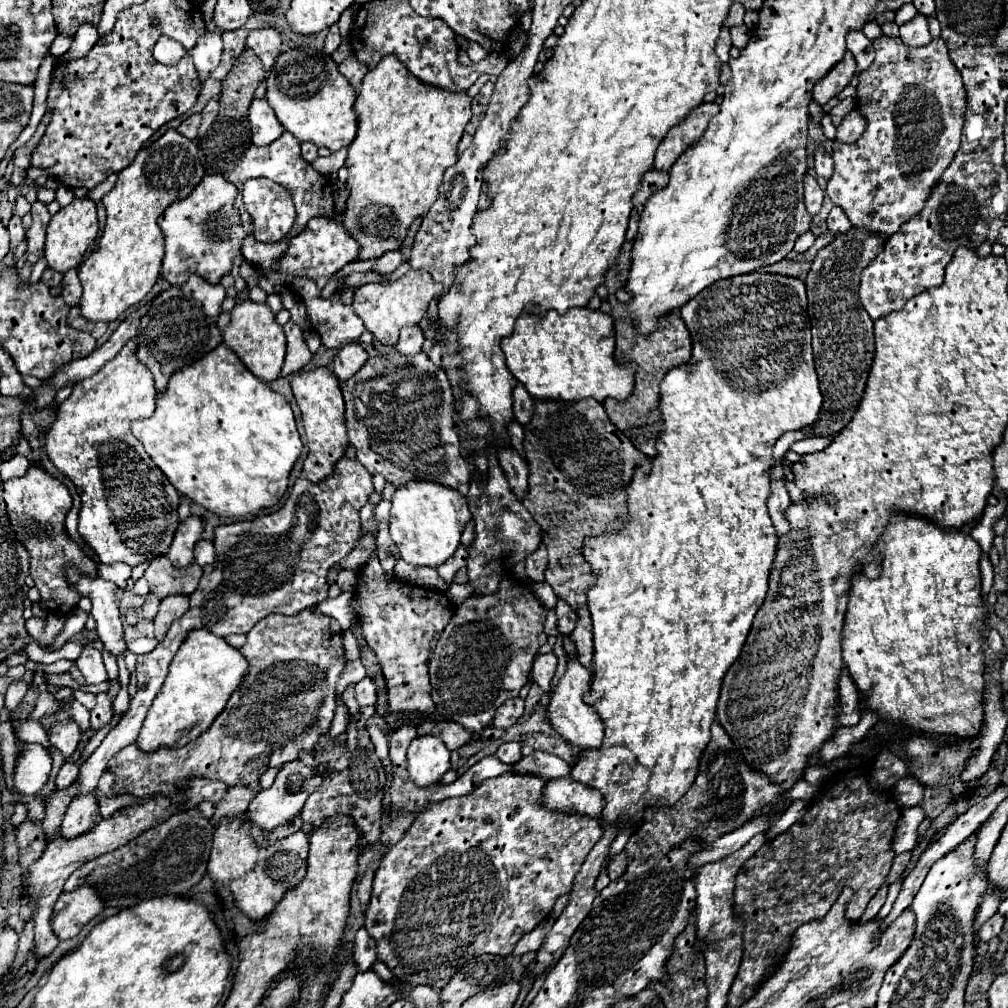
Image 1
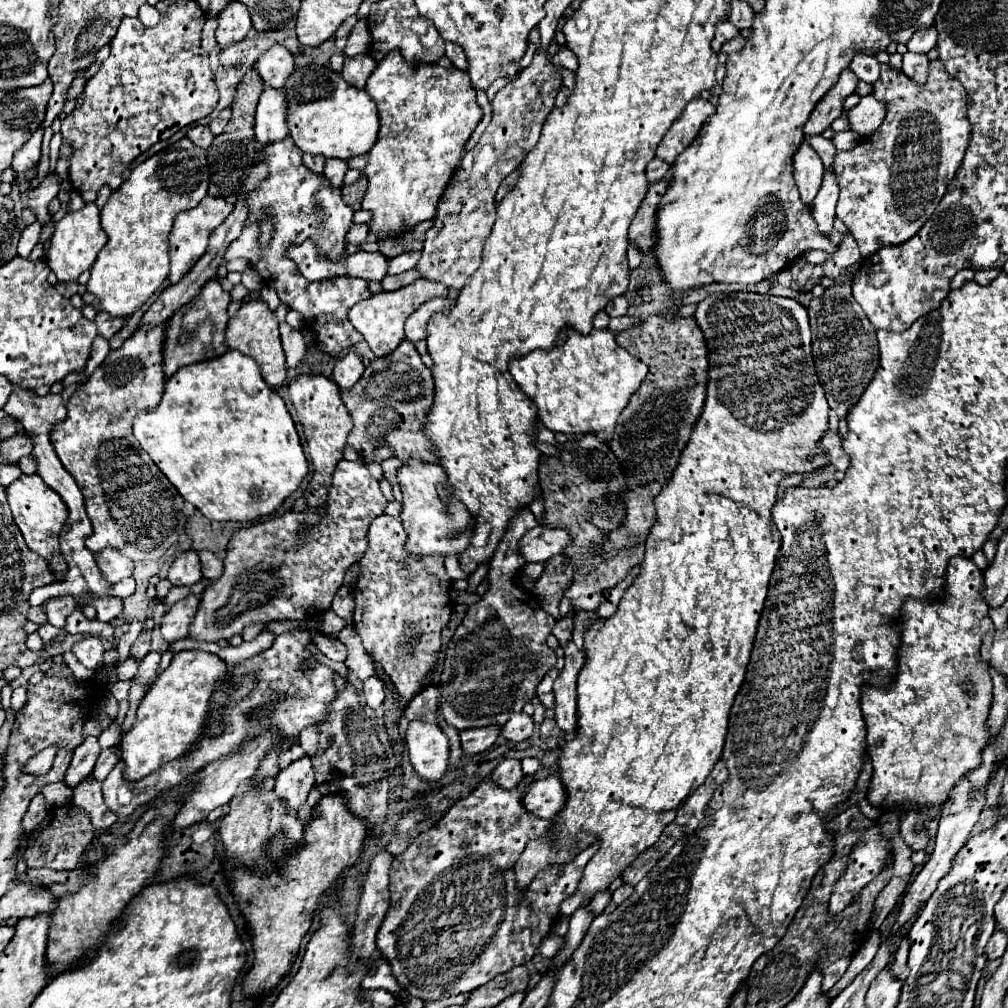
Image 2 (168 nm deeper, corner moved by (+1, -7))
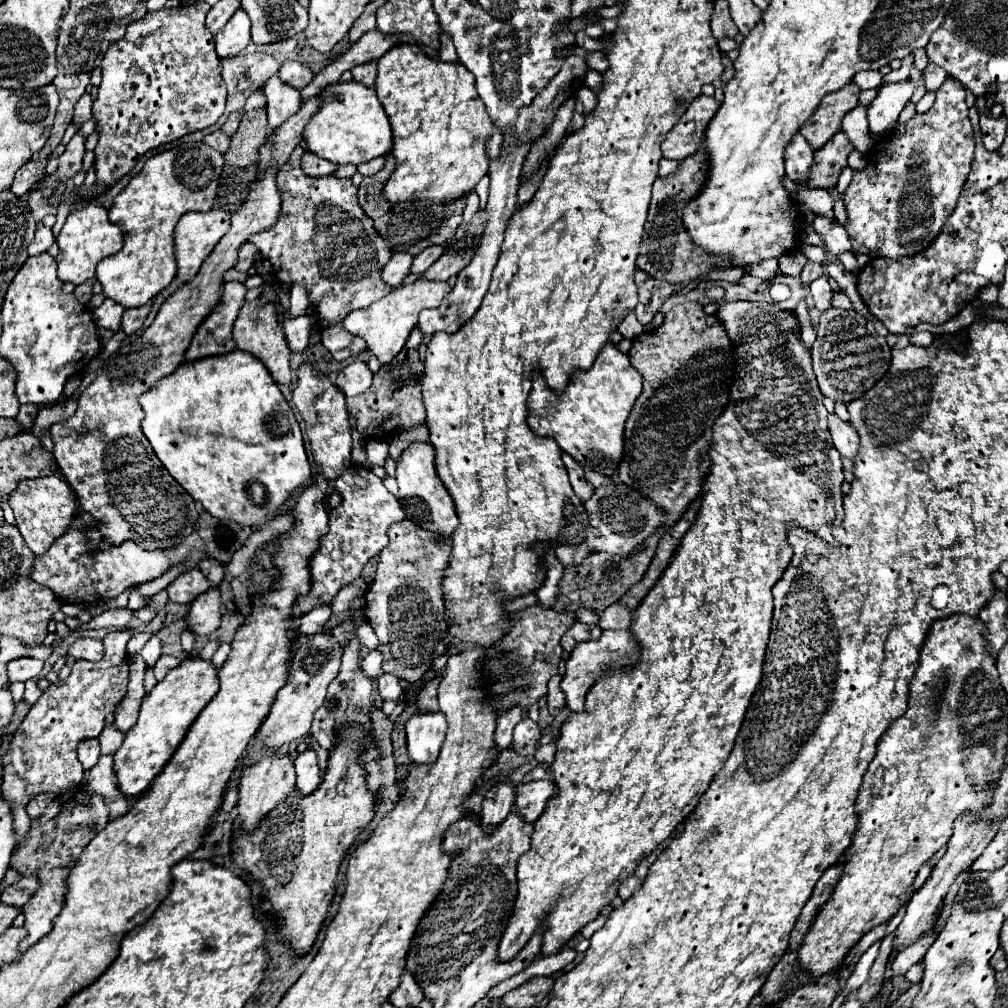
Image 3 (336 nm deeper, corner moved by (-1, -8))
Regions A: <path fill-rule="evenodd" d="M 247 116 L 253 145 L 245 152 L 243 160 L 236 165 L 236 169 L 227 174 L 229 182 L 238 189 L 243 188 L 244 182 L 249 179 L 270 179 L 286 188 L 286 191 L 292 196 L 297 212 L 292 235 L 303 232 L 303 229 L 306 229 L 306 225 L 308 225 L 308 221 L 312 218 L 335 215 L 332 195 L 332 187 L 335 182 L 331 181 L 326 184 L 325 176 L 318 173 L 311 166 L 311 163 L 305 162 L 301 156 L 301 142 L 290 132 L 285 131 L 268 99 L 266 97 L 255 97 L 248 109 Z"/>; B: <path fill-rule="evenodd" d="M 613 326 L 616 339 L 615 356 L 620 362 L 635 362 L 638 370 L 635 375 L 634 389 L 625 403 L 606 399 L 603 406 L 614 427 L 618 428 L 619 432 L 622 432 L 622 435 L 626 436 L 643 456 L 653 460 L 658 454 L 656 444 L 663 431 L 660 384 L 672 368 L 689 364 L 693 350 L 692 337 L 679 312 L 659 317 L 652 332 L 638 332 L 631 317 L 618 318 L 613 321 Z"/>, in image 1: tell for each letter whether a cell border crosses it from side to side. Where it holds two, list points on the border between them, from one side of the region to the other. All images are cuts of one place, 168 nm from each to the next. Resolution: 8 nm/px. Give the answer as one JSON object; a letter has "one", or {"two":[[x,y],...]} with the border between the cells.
{"A":{"two":[[285,131],[271,143],[262,146],[253,145]]},"B":"one"}

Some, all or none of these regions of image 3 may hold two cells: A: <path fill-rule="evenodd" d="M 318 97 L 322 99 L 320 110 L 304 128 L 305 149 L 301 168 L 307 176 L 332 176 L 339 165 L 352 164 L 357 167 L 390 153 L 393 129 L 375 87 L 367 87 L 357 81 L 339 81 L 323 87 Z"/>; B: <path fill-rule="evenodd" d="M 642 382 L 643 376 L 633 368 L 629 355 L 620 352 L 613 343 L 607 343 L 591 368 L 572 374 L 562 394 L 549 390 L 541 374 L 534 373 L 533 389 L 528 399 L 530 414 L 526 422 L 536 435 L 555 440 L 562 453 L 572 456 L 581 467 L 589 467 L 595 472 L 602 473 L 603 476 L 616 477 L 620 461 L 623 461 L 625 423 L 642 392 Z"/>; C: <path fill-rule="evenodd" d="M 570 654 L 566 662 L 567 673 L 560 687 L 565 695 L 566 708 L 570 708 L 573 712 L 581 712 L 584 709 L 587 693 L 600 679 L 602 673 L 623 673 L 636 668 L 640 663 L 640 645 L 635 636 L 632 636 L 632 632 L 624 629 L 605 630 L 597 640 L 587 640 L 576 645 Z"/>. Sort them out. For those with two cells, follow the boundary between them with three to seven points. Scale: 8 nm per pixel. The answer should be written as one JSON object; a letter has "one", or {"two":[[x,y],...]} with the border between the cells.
{"A":{"two":[[305,148],[322,157],[338,165]]},"B":"one","C":"one"}

